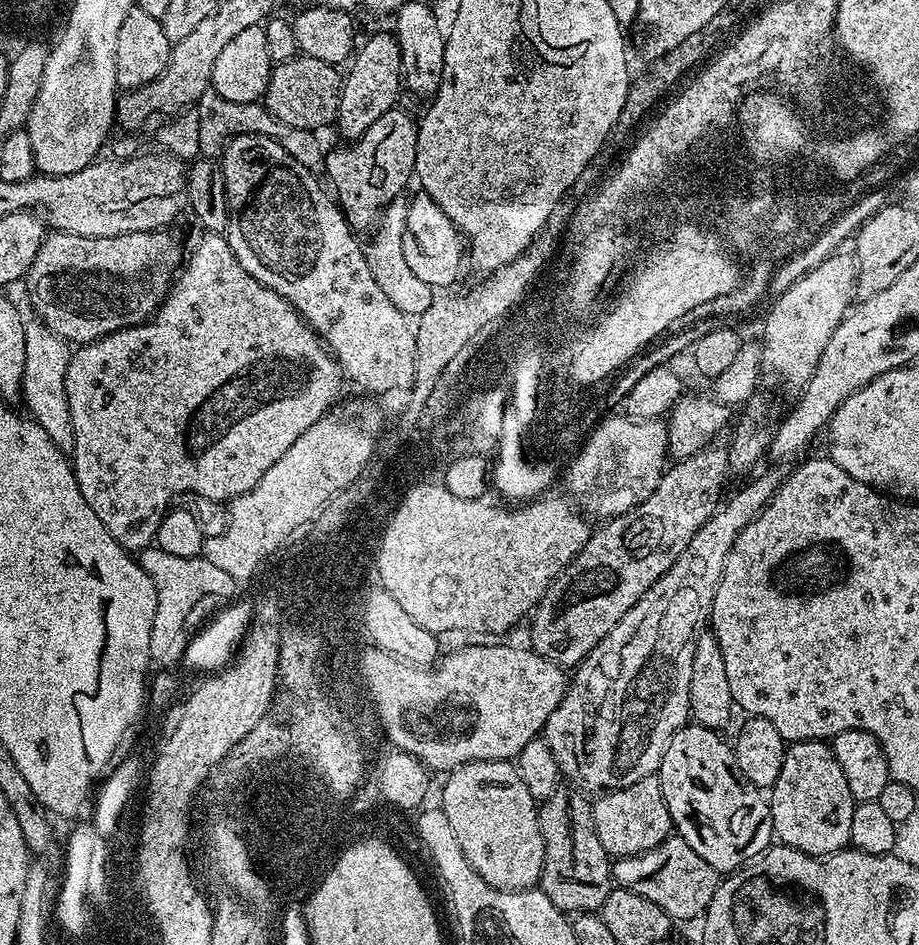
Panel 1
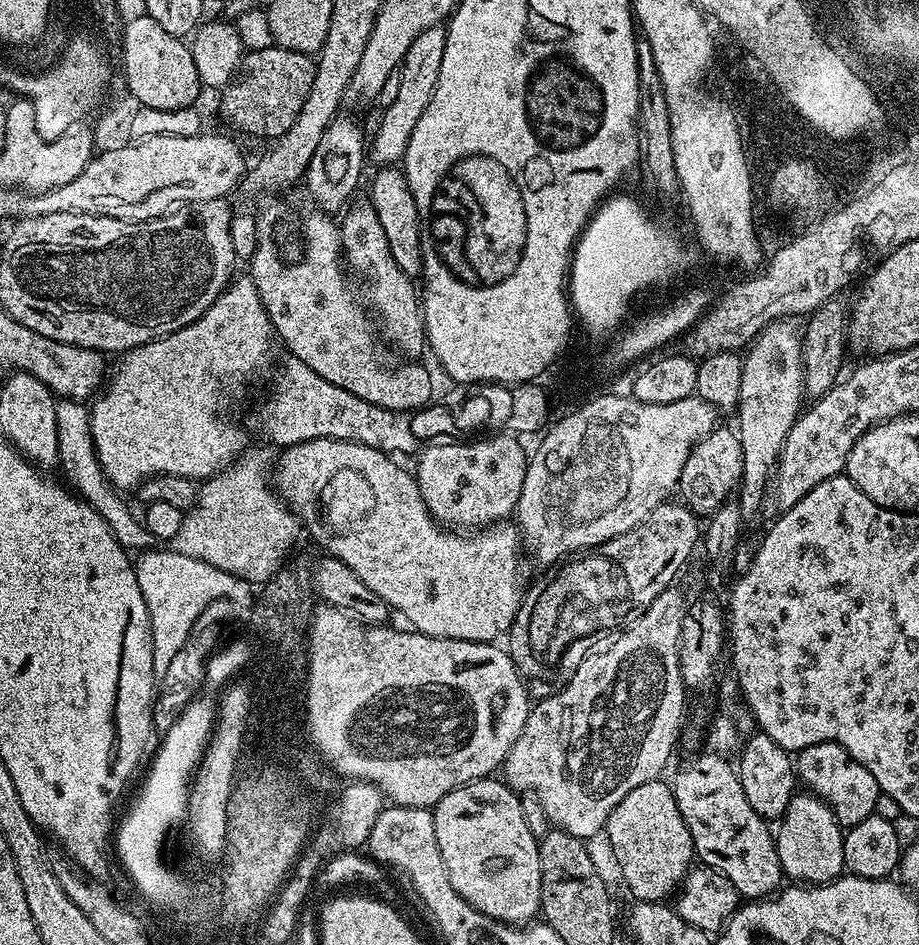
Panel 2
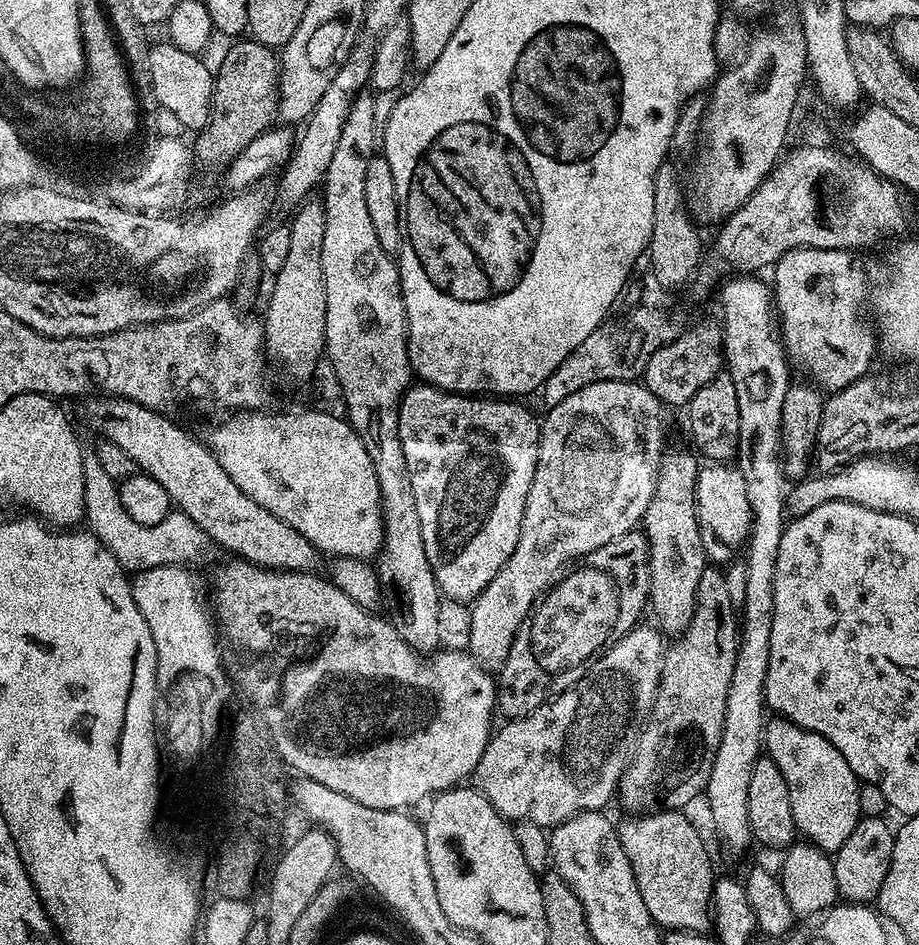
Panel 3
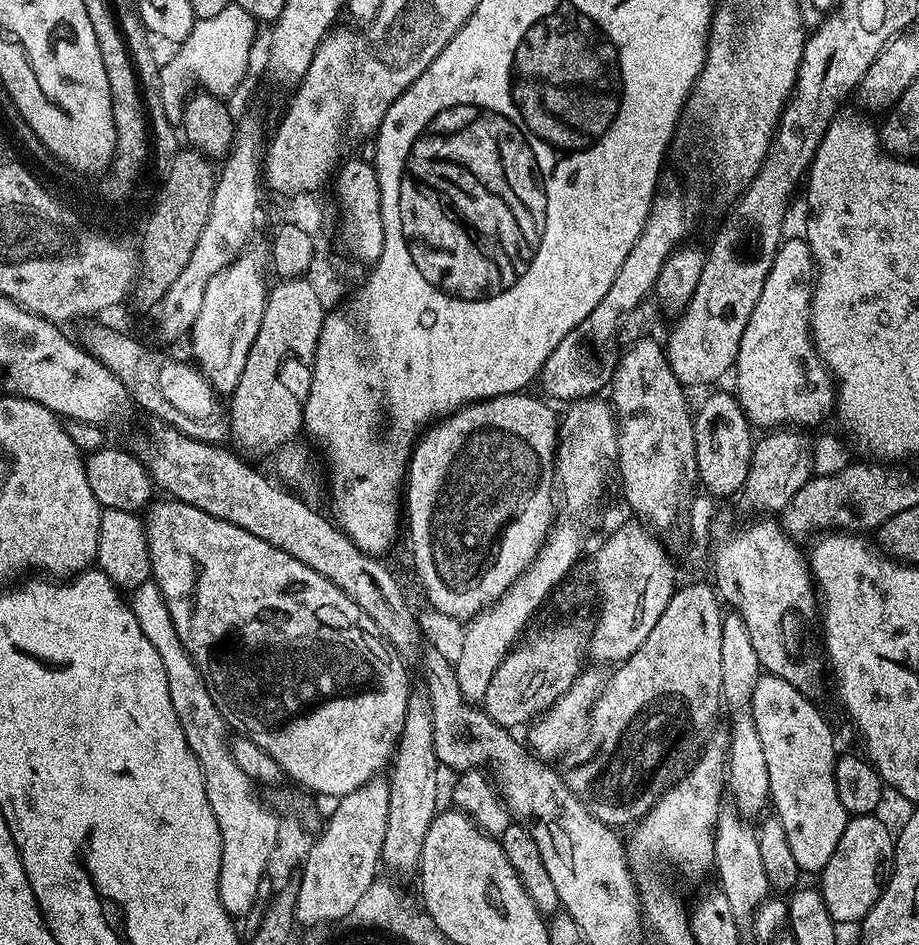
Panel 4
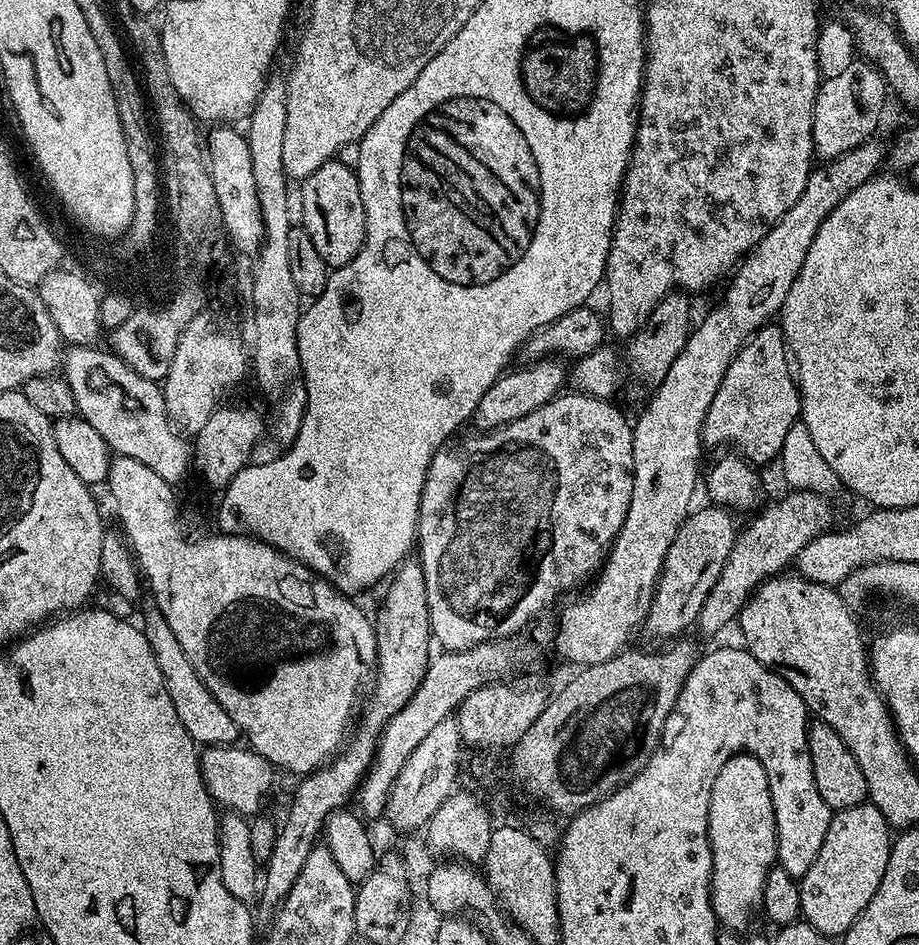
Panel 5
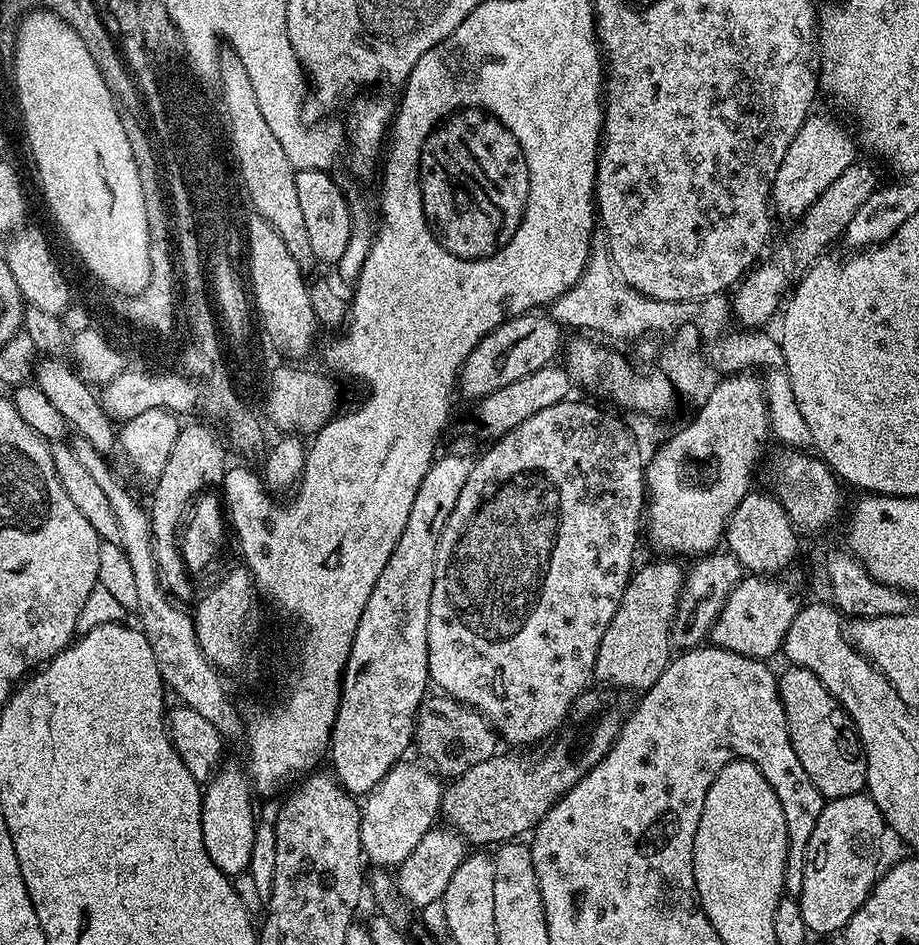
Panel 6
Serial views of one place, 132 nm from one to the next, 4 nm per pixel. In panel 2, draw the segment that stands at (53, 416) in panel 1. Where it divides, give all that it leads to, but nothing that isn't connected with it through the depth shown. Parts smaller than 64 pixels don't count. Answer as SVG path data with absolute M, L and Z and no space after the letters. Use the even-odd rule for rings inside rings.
M57 399L56 422L58 424L58 468L61 468L66 475L72 479L71 487L81 500L86 501L91 508L110 526L114 538L125 550L144 550L153 543L154 538L144 529L143 523L124 505L124 500L119 491L108 483L104 476L102 466L96 457L94 442L90 434L90 424L88 422L89 409L79 400Z

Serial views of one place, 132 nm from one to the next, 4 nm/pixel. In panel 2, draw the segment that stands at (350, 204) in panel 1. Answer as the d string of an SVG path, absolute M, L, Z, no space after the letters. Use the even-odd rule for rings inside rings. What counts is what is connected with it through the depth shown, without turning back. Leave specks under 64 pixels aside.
M443 27L428 28L420 36L414 38L410 48L406 50L402 67L399 69L400 85L396 88L396 97L392 105L380 116L380 125L376 128L376 137L370 140L370 160L376 166L396 166L404 159L404 151L410 142L410 134L414 134L414 126L418 126L418 118L430 106L430 98L434 98L434 90L438 86L438 74L442 70L442 54L446 54L447 31Z

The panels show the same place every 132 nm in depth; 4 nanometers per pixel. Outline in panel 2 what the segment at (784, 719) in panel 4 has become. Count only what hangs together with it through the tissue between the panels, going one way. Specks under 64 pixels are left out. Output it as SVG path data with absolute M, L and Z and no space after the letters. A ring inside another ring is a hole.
M815 744L803 748L795 757L794 767L799 780L807 791L825 800L836 820L845 829L850 829L862 818L873 815L878 798L882 795L878 782L874 782L874 774L862 766L862 762L854 762L850 754L837 744Z

